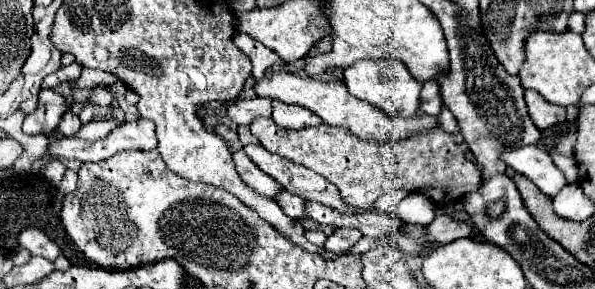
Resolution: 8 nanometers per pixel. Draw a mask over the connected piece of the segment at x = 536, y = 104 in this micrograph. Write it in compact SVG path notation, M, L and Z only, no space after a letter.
M525 90L525 102L529 108L529 116L533 118L539 130L547 130L551 126L565 122L565 108L545 102L545 98L535 90Z

